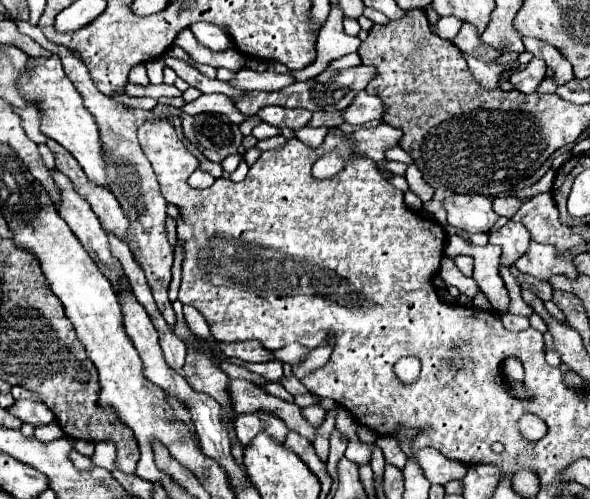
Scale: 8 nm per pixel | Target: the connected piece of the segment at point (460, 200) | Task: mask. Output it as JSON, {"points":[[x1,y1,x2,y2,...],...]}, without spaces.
{"points":[[453,194,443,202,451,226,467,232,489,232,499,216,491,208,491,198,479,194]]}

